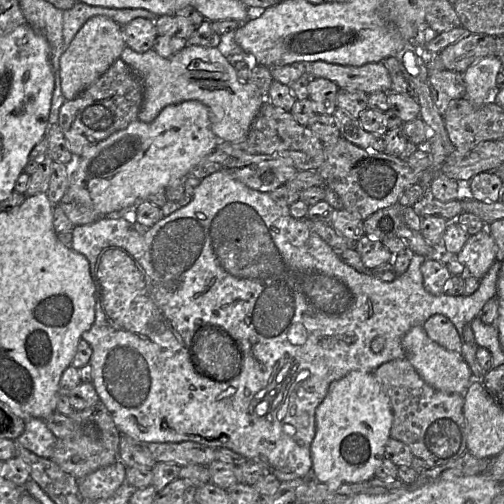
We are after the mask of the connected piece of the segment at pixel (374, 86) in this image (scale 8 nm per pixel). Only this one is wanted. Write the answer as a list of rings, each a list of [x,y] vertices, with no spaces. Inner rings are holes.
[[[315,61],[307,65],[306,75],[328,79],[339,89],[364,92],[367,95],[374,92],[389,92],[391,89],[391,78],[382,62],[348,66]]]

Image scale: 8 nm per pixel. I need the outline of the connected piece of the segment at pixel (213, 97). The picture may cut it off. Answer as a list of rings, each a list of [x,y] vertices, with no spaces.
[[[187,44],[173,56],[162,58],[153,48],[138,53],[126,46],[119,59],[124,61],[142,82],[143,103],[138,119],[145,123],[152,122],[168,105],[197,100],[208,108],[211,128],[219,142],[240,142],[245,140],[256,114],[266,102],[266,96],[263,96],[254,84],[238,79],[233,64],[217,47]]]

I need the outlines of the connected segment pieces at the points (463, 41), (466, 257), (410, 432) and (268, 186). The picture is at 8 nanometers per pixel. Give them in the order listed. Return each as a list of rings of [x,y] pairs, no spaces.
[[[466,33],[459,41],[447,46],[437,56],[446,69],[464,73],[469,66],[491,55],[496,55],[494,36]]]
[[[485,228],[470,236],[457,255],[466,268],[466,274],[481,279],[495,262],[496,252],[497,245]]]
[[[407,358],[383,363],[373,374],[390,399],[393,414],[390,438],[405,443],[413,456],[424,460],[429,468],[453,462],[468,451],[463,394],[443,392],[431,387]]]
[[[279,159],[263,160],[229,171],[232,177],[247,187],[268,193],[284,185],[298,172],[293,165]]]

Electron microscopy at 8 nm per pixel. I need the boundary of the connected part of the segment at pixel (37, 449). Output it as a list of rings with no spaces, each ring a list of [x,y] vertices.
[[[28,418],[22,434],[16,443],[43,458],[51,458],[57,438],[48,429],[43,419]]]

